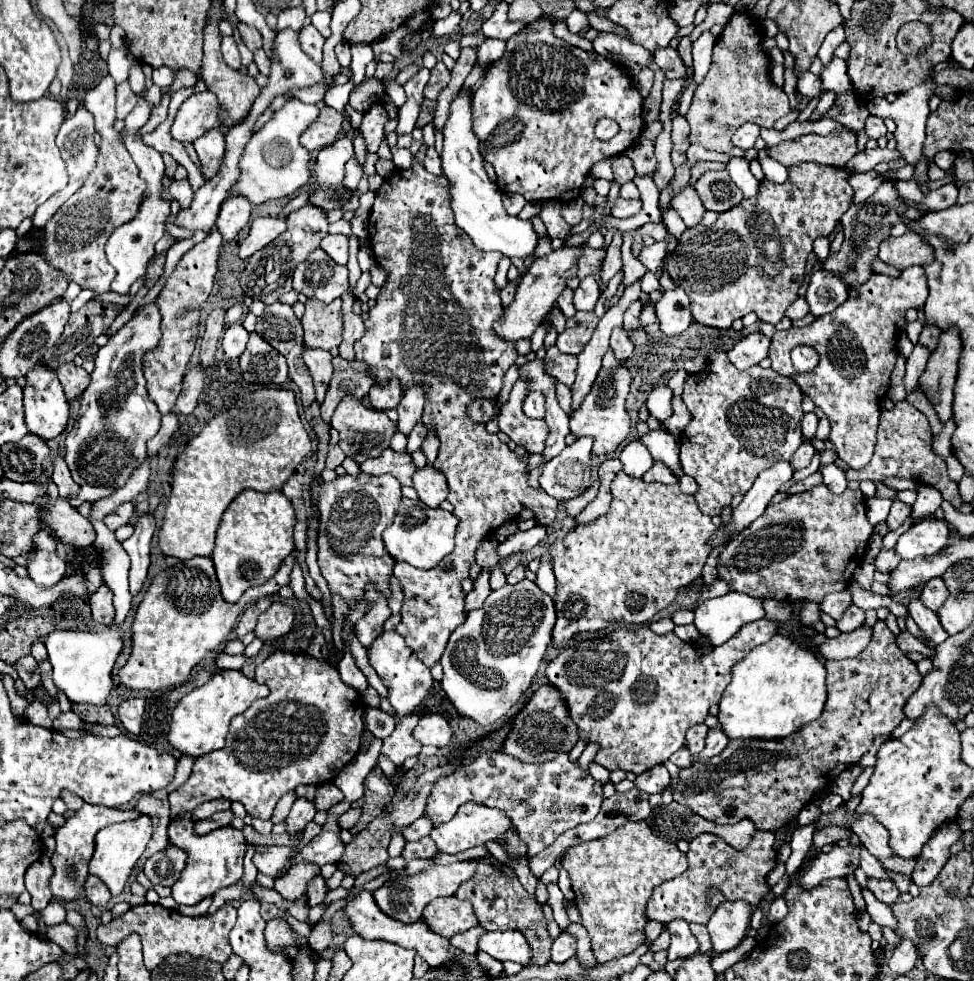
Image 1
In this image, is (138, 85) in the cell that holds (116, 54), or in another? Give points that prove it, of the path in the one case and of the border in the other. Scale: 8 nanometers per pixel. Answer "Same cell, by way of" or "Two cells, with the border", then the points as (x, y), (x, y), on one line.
Two cells, with the border (128, 82), (130, 68), (133, 65), (140, 64)

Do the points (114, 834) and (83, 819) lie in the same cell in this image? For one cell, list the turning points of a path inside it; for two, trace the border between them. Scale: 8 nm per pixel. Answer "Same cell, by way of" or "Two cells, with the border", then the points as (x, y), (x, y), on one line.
Two cells, with the border (88, 876), (88, 866), (95, 850), (95, 839), (97, 833), (102, 828), (108, 827), (109, 825), (114, 825), (115, 823), (133, 820), (142, 814)

